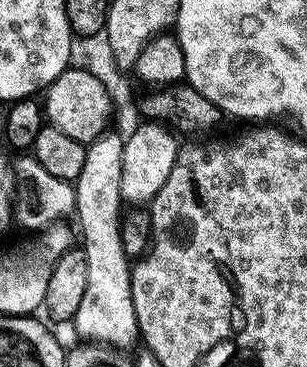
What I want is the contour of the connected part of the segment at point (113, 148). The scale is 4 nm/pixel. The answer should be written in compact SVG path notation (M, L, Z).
M109 130L95 140L93 144L87 145L87 152L85 154L85 165L82 166L81 174L74 181L74 187L76 190L76 210L74 213L75 219L80 219L80 236L82 241L82 247L86 254L86 290L82 294L82 302L78 305L76 315L72 317L70 324L71 327L76 327L76 332L81 341L95 342L98 344L108 344L111 348L118 348L121 350L132 350L132 348L141 339L140 327L138 326L138 318L134 314L134 298L132 297L132 269L130 267L130 257L122 250L122 238L120 237L120 225L122 223L122 211L120 212L120 206L122 207L122 199L120 197L120 183L122 182L122 154L125 137L116 133L115 130Z

